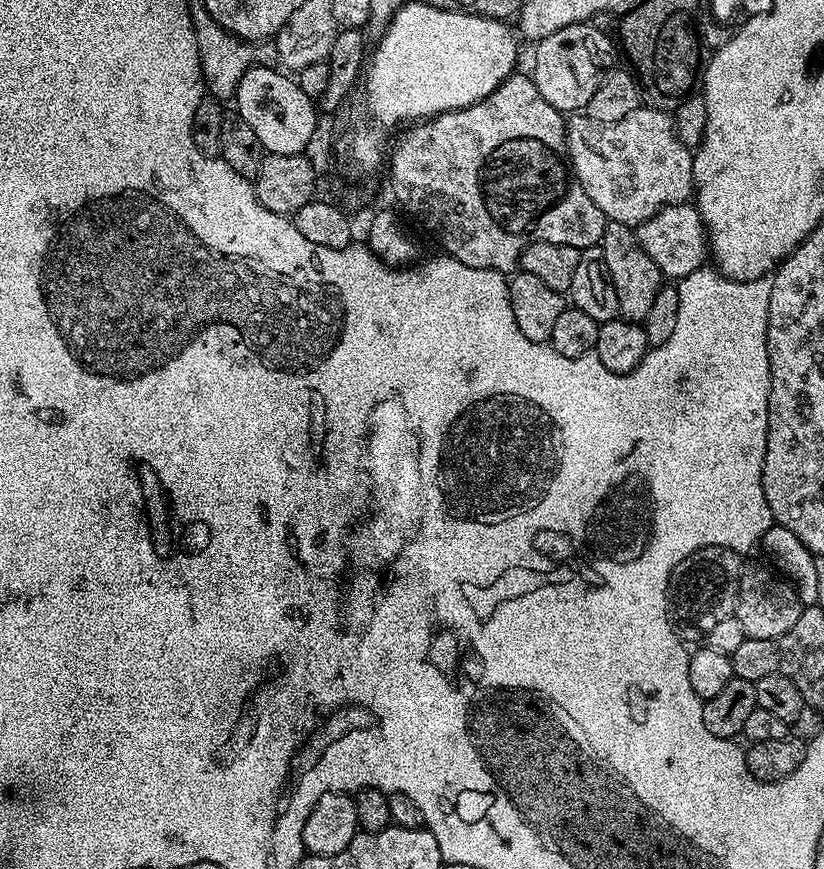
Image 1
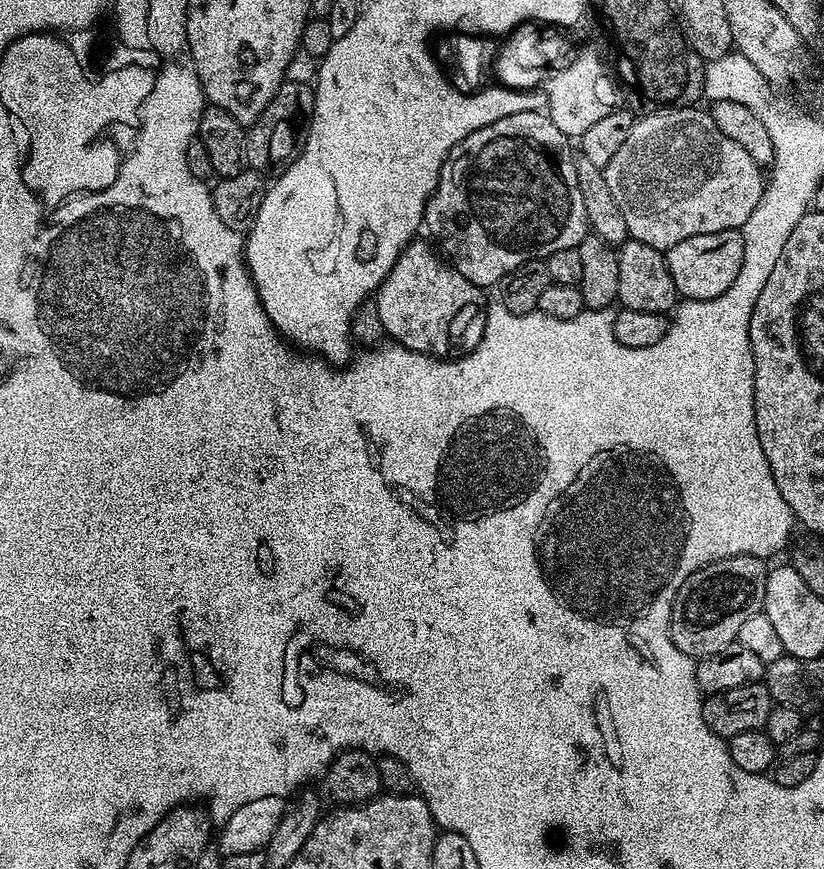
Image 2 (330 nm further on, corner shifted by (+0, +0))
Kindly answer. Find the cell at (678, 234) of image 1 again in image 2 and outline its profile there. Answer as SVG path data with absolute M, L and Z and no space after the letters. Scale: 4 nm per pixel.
M735 228L714 234L698 234L667 249L666 259L670 278L674 278L677 293L684 300L718 298L718 294L726 294L726 290L734 286L734 278L738 278L738 270L742 270L744 237Z

